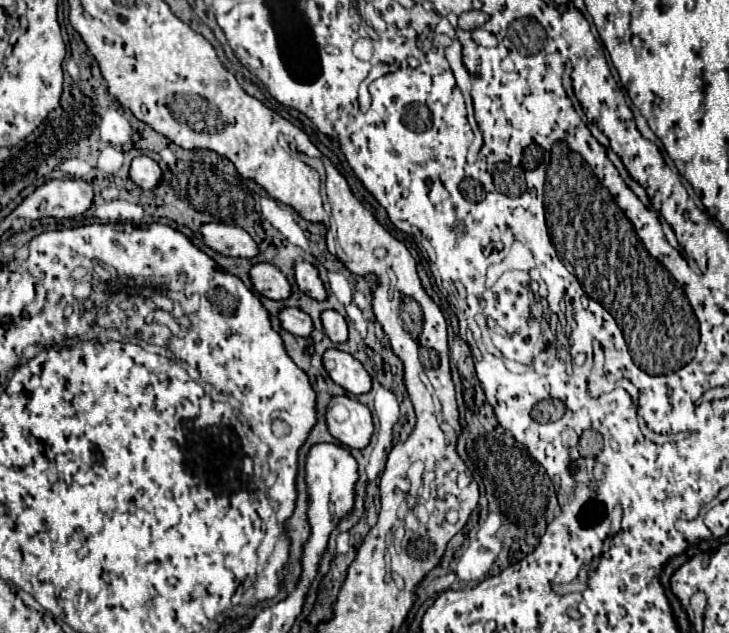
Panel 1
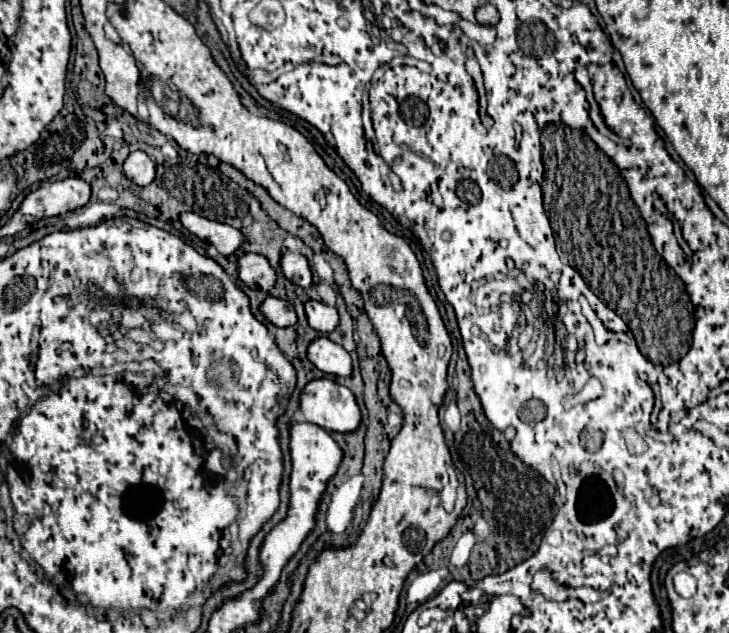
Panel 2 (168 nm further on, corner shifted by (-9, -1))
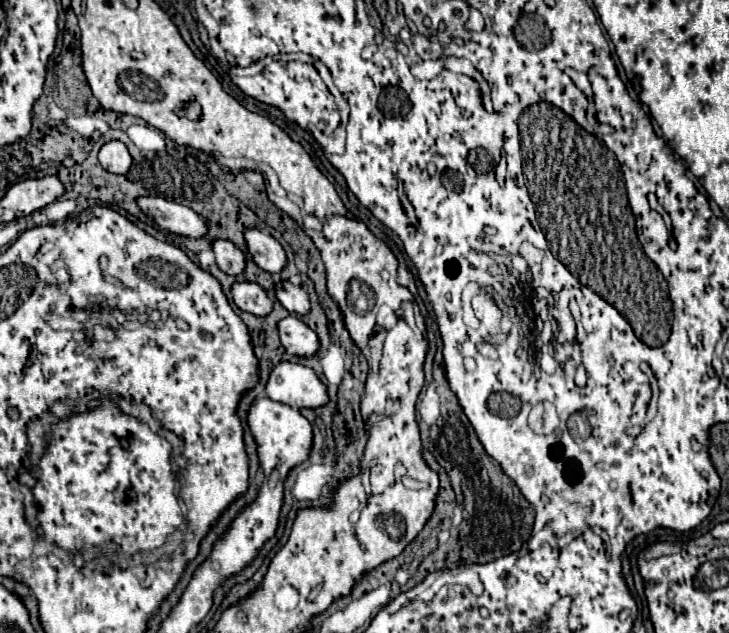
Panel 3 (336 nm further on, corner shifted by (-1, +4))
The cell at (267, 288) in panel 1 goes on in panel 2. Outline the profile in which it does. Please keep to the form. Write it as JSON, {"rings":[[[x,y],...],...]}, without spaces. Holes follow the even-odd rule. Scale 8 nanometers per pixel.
{"rings":[[[242,253],[236,259],[236,269],[238,269],[238,277],[244,285],[248,285],[250,289],[258,289],[258,291],[270,291],[274,285],[274,269],[270,267],[268,259],[256,253]]]}

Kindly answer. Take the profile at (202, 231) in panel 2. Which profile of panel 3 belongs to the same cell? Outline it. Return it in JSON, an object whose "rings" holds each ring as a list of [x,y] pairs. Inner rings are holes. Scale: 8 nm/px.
{"rings":[[[138,198],[138,206],[152,216],[158,226],[174,234],[188,238],[204,238],[208,234],[208,220],[182,204],[164,198]]]}

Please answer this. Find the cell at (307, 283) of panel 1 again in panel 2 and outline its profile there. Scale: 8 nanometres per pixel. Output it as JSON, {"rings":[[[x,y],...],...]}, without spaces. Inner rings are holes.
{"rings":[[[282,249],[280,251],[280,269],[286,279],[290,279],[294,285],[310,287],[312,285],[312,271],[304,255]]]}

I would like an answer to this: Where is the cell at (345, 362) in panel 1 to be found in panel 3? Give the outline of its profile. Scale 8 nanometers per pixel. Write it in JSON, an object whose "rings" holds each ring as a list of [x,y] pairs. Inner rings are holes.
{"rings":[[[288,316],[278,324],[282,346],[288,354],[294,354],[298,358],[312,358],[320,350],[320,340],[316,332],[302,322],[298,316]]]}

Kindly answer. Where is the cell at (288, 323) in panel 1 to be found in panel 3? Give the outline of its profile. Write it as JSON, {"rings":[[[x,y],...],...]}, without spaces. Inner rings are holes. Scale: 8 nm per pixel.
{"rings":[[[236,282],[232,286],[232,296],[240,310],[254,316],[268,316],[268,312],[274,308],[274,302],[268,298],[266,290],[254,282]]]}

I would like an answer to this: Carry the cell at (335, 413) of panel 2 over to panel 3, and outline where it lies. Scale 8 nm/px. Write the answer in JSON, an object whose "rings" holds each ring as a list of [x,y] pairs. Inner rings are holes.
{"rings":[[[280,362],[266,384],[266,396],[270,400],[300,408],[320,408],[328,404],[328,388],[318,374],[302,364]]]}

